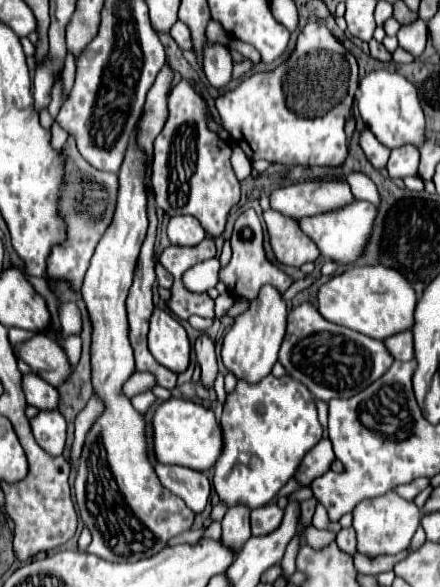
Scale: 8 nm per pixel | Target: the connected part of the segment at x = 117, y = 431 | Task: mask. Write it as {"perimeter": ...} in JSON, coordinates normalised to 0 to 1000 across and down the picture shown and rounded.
{"perimeter":[[[300,233],[268,298],[273,322],[259,376],[227,407],[186,486],[186,509],[209,550],[209,659],[236,687],[236,704],[214,717],[195,741],[168,816],[168,836],[182,881],[209,908],[200,942],[264,959],[314,956],[332,945],[364,942],[391,915],[427,905],[441,891],[441,874],[427,860],[368,833],[336,772],[327,704],[309,700],[295,676],[277,670],[282,652],[305,635],[286,503],[300,486],[300,465],[336,387],[323,281],[332,281],[327,261],[314,257]]]}

